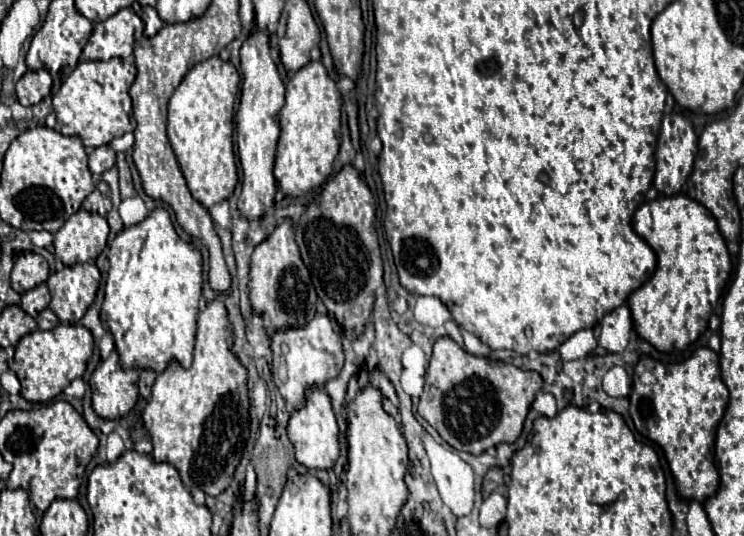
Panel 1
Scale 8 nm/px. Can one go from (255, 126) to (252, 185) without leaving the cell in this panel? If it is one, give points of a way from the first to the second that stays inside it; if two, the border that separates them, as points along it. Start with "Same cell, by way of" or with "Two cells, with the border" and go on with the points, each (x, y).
Same cell, by way of (260, 176)

